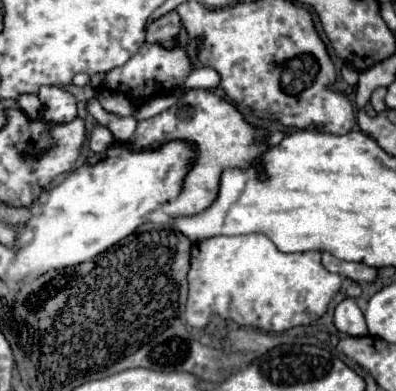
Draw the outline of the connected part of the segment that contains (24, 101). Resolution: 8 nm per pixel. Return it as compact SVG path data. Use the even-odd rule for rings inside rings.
M21 95L17 99L21 111L23 111L30 119L35 119L35 113L43 115L43 105L37 95Z

